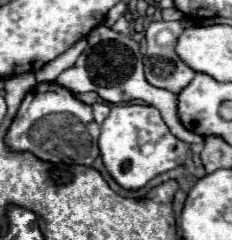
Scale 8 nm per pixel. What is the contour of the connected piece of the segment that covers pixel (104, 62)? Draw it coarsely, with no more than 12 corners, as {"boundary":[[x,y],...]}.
{"boundary":[[100,24],[56,84],[110,104],[156,106],[182,142],[176,94],[144,78],[134,38]]}

